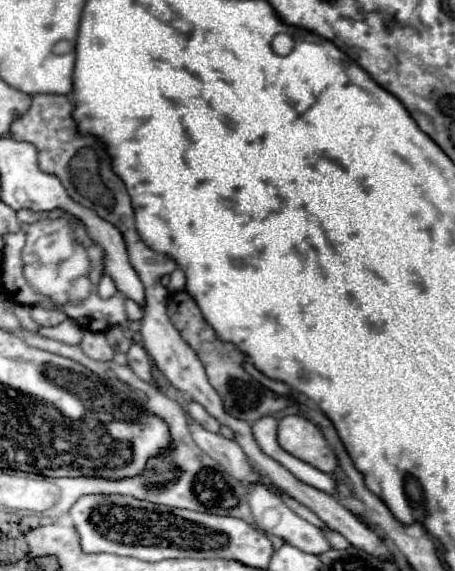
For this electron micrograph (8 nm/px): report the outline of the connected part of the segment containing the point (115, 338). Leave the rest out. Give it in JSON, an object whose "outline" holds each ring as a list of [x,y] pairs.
{"outline":[[[112,325],[108,331],[104,331],[108,343],[114,347],[114,351],[120,351],[120,353],[126,353],[126,349],[130,347],[130,341],[126,341],[126,335],[124,335],[124,325]]]}

